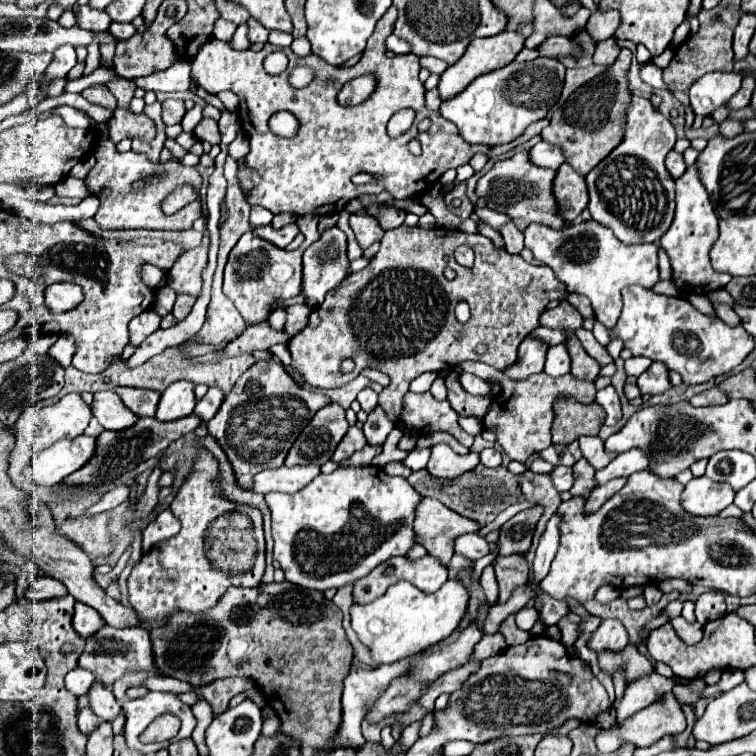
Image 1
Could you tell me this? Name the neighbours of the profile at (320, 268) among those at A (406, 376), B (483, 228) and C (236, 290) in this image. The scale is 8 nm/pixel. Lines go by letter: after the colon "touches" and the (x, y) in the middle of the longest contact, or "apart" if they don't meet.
A: touches (329, 291)
B: apart
C: touches (302, 261)

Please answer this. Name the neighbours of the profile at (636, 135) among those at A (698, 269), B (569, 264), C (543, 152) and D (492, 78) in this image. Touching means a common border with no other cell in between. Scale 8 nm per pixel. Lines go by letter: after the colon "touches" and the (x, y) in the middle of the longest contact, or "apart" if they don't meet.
A: touches (673, 213)
B: touches (617, 237)
C: apart
D: apart

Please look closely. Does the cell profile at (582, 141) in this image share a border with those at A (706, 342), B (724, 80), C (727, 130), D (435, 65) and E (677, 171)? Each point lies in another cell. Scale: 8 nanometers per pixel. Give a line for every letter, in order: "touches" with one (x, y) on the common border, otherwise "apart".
A: apart
B: apart
C: apart
D: apart
E: apart

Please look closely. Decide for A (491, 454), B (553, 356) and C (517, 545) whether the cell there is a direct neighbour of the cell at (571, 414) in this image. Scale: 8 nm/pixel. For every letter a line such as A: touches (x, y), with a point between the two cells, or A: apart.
A: apart
B: apart
C: apart

